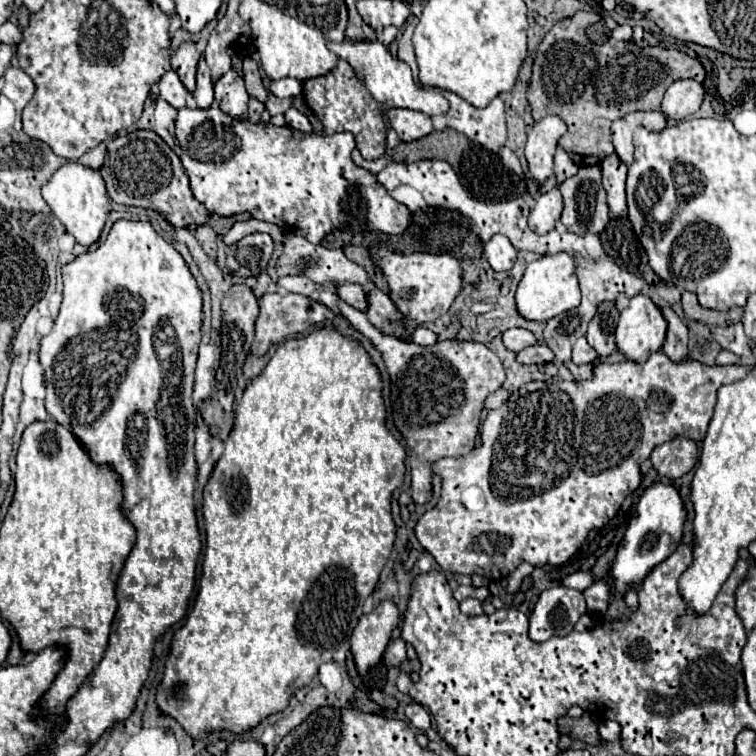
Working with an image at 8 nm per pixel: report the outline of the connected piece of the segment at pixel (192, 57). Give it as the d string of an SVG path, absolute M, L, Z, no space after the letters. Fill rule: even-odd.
M183 43L173 55L171 55L171 67L179 75L181 83L189 91L189 95L195 89L195 71L197 71L197 61L199 53L195 51L195 43Z

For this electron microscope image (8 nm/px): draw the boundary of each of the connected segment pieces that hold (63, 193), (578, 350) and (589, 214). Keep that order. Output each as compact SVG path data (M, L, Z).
M67 163L57 169L57 173L53 173L53 177L43 185L43 199L51 207L53 215L77 239L77 243L89 247L99 239L109 213L109 197L99 171L79 163Z
M579 337L573 345L573 363L583 365L583 363L593 363L597 359L597 351L587 343L585 337Z
M581 167L575 177L569 177L559 187L563 195L563 215L561 223L575 235L585 233L601 233L609 223L609 207L605 199L605 189L601 185L601 169L599 167Z

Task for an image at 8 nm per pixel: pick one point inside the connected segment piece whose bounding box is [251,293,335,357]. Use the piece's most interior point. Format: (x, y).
(281, 316)

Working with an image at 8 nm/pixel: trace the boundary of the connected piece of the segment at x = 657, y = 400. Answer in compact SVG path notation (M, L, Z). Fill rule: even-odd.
M657 351L645 363L633 363L633 361L623 361L617 365L599 363L595 367L593 379L589 379L589 381L559 381L559 383L531 381L531 383L523 385L517 393L513 393L509 397L509 401L505 401L501 407L489 411L487 419L483 421L479 447L475 447L469 455L439 459L433 465L433 471L443 479L443 491L441 491L439 503L417 521L417 525L415 525L417 541L435 557L435 561L439 563L439 567L443 571L463 573L463 575L477 573L477 575L483 575L487 579L507 577L523 561L527 561L531 565L539 565L539 567L541 565L555 565L557 567L557 565L567 563L577 553L577 549L583 545L589 531L593 531L595 527L603 527L609 519L613 519L615 513L619 511L619 507L623 505L625 497L639 487L639 483L641 483L639 465L645 459L649 459L651 451L657 445L663 445L665 441L669 441L677 435L693 439L693 441L703 439L705 429L713 417L717 389L725 383L733 383L733 381L743 379L751 369L753 369L753 365L711 365L709 367L709 365L703 365L699 361L693 361L693 359L683 359L683 361L675 363L663 351ZM535 459L539 459L539 467L533 465Z

